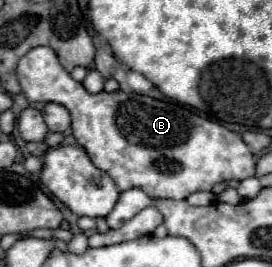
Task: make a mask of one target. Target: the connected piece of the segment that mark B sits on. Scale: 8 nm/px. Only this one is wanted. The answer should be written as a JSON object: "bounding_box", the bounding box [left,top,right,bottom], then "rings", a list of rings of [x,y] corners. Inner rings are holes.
{"bounding_box":[16,46,256,200],"rings":[[[48,46],[32,48],[22,56],[16,66],[16,78],[30,102],[56,102],[70,110],[78,146],[86,150],[92,164],[106,172],[120,190],[140,188],[152,198],[186,200],[198,190],[210,190],[216,182],[254,176],[256,160],[240,134],[172,100],[156,100],[120,90],[88,94],[80,82],[70,78],[60,66],[56,52]],[[122,106],[124,132],[118,116]]]}

